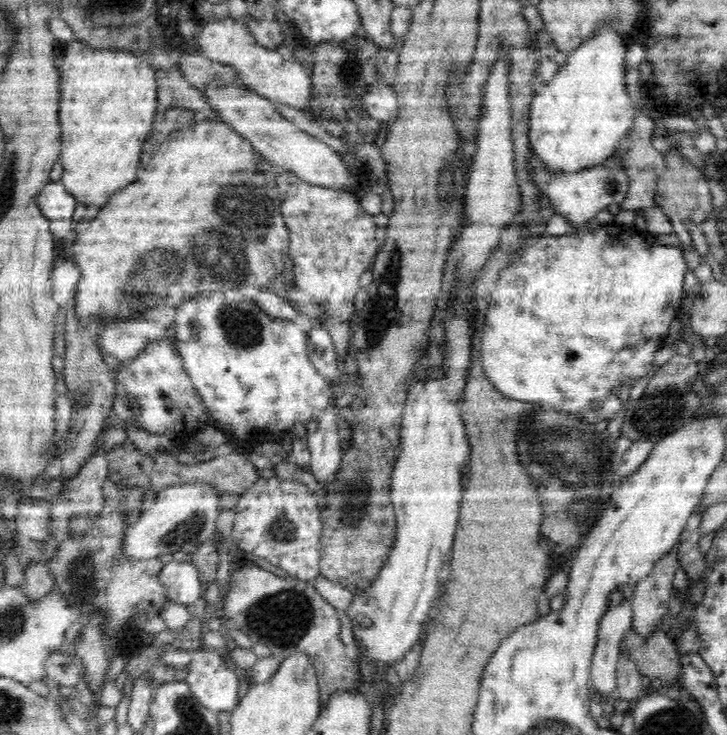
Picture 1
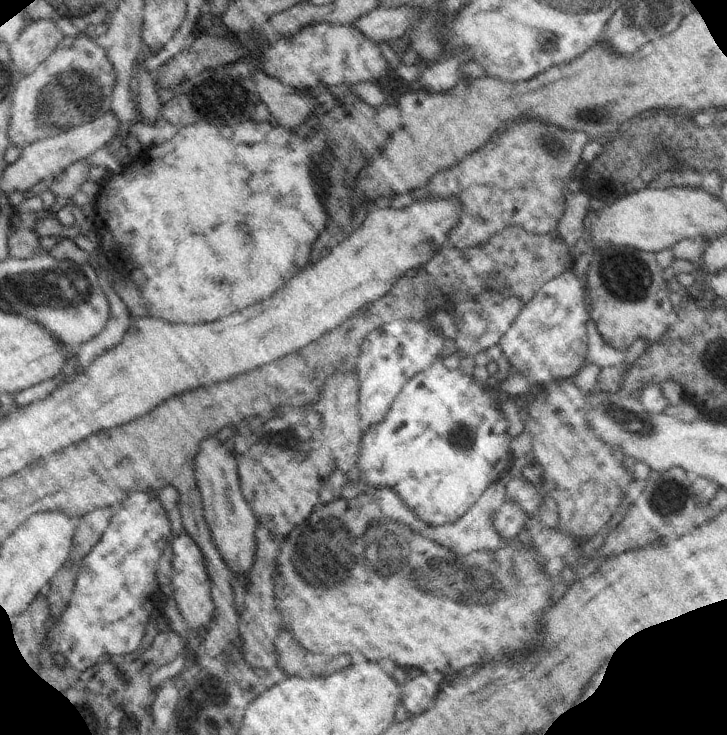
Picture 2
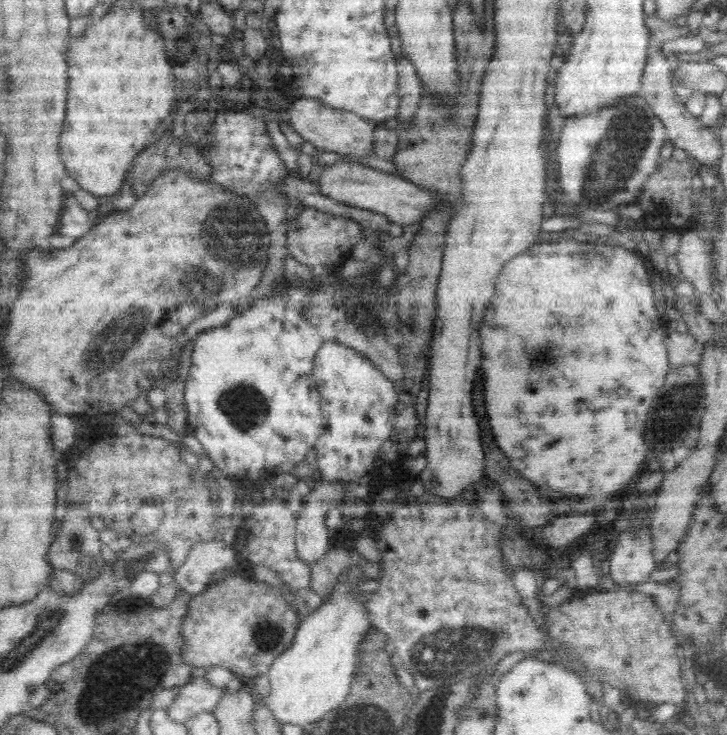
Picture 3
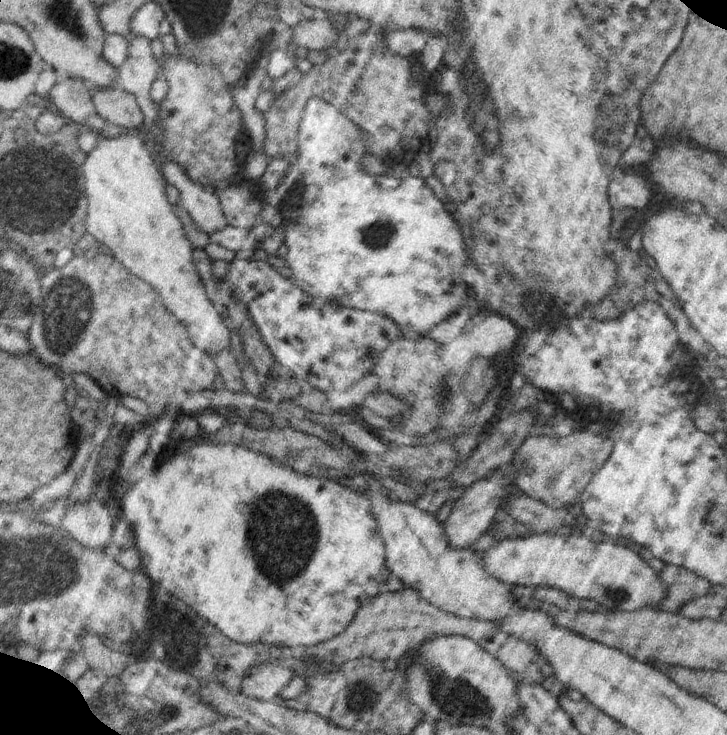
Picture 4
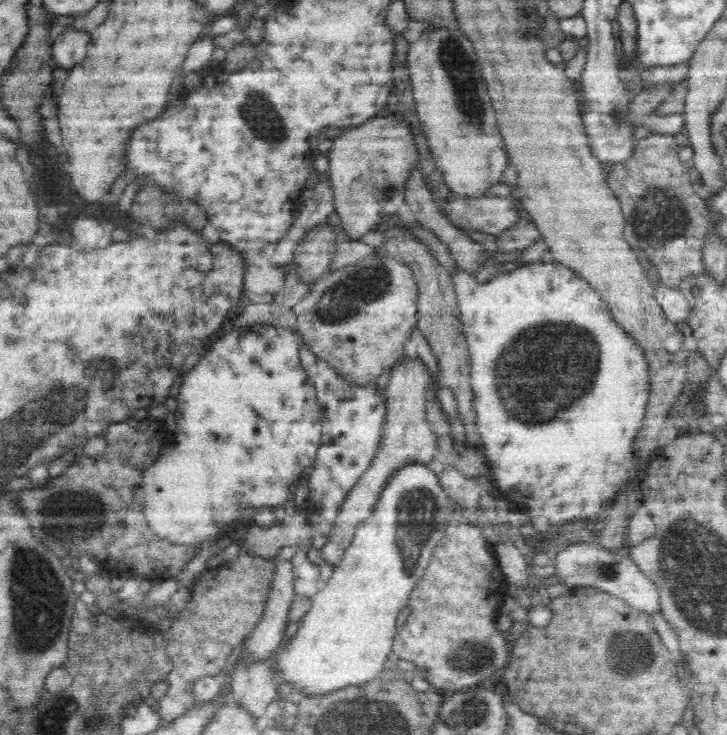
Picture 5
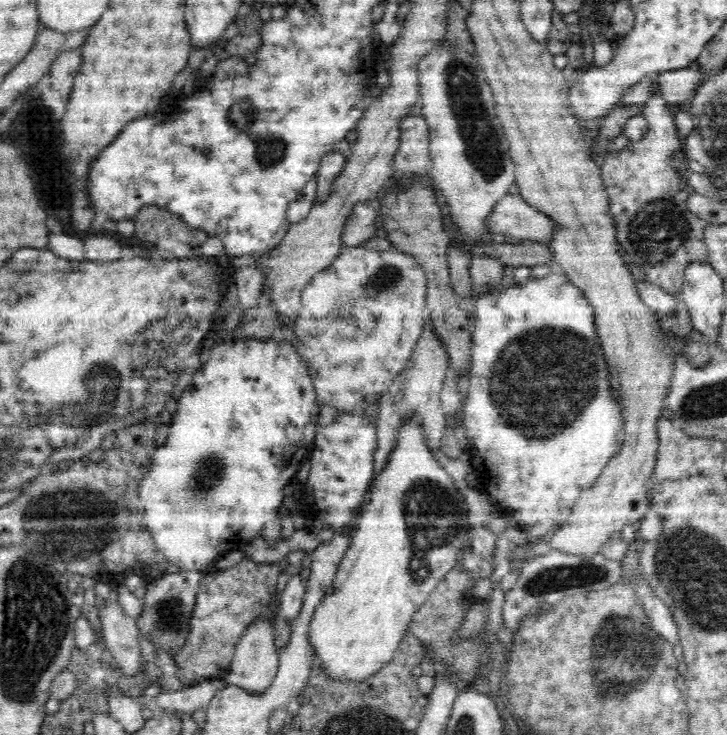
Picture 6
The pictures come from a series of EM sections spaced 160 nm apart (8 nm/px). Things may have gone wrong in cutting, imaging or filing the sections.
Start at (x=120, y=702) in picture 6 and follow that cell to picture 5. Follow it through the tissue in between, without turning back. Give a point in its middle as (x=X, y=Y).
(x=141, y=721)

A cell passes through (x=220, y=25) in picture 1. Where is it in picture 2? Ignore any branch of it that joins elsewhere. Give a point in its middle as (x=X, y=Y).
(x=190, y=580)

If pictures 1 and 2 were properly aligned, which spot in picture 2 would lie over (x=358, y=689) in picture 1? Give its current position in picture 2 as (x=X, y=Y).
(x=623, y=167)

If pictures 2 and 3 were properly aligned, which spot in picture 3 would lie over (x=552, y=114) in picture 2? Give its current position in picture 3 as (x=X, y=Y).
(x=451, y=671)

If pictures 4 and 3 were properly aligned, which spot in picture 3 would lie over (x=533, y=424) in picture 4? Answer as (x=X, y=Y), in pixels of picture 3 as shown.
(x=330, y=197)

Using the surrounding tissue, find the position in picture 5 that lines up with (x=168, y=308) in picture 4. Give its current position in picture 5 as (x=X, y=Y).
(x=402, y=559)

